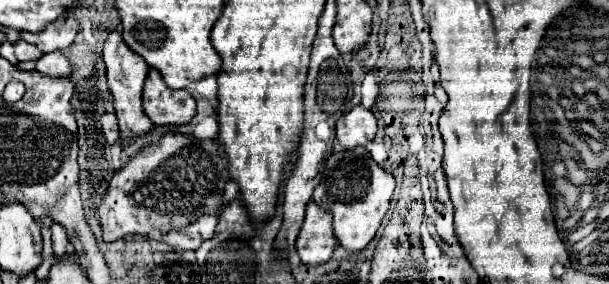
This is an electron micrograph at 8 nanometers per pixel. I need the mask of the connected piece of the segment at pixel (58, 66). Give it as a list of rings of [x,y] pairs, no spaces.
[[[54,52],[54,54],[44,54],[38,62],[36,62],[36,70],[44,76],[52,76],[52,78],[70,78],[72,76],[72,66],[68,62],[68,58],[62,52]]]

